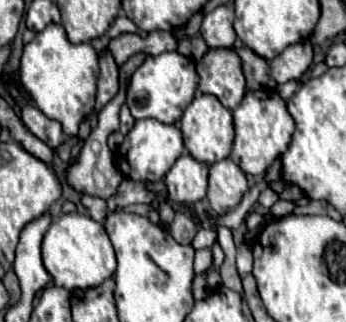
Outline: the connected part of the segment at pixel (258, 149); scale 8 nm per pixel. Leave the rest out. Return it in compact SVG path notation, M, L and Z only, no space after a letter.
M255 90L247 92L243 102L237 110L233 110L235 118L235 144L231 150L231 160L241 166L245 174L265 174L267 168L273 164L275 158L279 158L289 142L291 134L295 130L295 122L287 112L285 100L277 94L277 90Z

